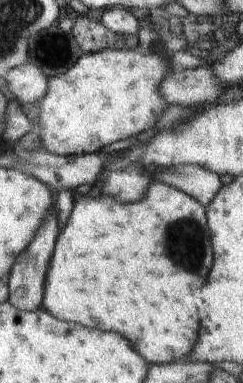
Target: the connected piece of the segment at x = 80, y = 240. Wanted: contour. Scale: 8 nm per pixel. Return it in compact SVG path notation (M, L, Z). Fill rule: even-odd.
M159 180L153 181L149 185L146 195L136 203L120 203L114 198L101 194L93 199L83 198L78 193L76 193L76 196L77 198L75 198L69 220L54 244L52 259L46 274L44 297L42 300L43 308L55 318L63 318L64 321L75 322L75 324L87 326L91 330L97 328L97 330L113 330L113 332L123 334L147 363L160 365L187 360L194 349L195 343L199 342L199 330L203 330L203 322L201 322L201 316L199 316L199 306L201 306L199 300L201 300L201 290L209 284L209 272L211 272L211 266L213 266L211 264L213 252L211 252L211 242L209 242L206 207L191 195L185 194L185 192L177 190Z

